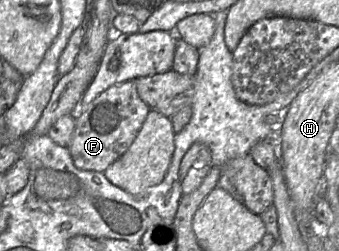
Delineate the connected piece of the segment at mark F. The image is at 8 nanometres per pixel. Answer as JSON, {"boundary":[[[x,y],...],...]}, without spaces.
{"boundary":[[[134,80],[114,84],[75,113],[75,129],[67,147],[74,165],[81,170],[104,172],[134,141],[150,107],[139,97]]]}

